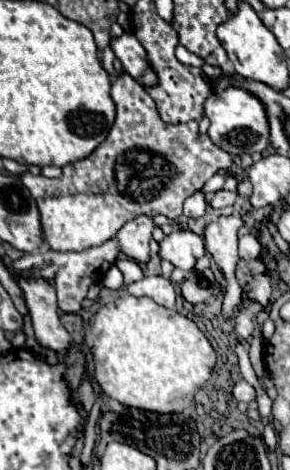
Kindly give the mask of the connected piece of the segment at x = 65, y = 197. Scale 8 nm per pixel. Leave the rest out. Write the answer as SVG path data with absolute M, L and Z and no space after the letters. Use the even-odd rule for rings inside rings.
M124 72L124 74L120 74L120 76L118 76L118 78L116 78L116 80L114 80L114 82L112 82L112 92L110 92L110 94L112 94L112 100L114 100L114 104L116 104L116 108L118 108L118 114L116 114L116 122L114 122L114 126L112 126L112 130L110 130L110 134L108 134L108 138L106 138L106 140L104 140L104 142L102 142L102 144L100 144L100 146L98 146L98 148L96 148L96 150L94 150L94 152L92 152L92 154L90 154L90 156L88 156L88 158L84 158L84 160L78 160L78 162L74 162L74 164L68 164L68 166L64 166L64 172L62 172L62 176L60 176L60 178L46 178L46 176L42 176L42 174L38 174L38 176L34 176L34 174L30 174L30 172L24 172L24 174L22 174L22 176L20 176L20 178L22 178L22 184L24 184L24 186L26 186L26 188L28 188L28 190L30 190L30 194L32 194L32 198L34 198L34 200L36 200L36 204L38 204L38 208L40 208L40 216L42 216L42 232L44 232L44 242L46 242L46 244L48 244L48 246L50 246L50 248L52 248L52 250L58 250L58 252L68 252L68 250L72 250L72 252L80 252L80 250L86 250L86 248L92 248L92 246L100 246L100 244L104 244L104 242L106 242L106 240L110 240L110 238L114 238L114 236L116 236L116 232L118 232L118 230L120 230L120 228L122 228L122 226L124 226L124 224L126 224L126 222L128 222L128 220L132 220L132 218L136 218L136 216L142 216L142 214L150 214L150 216L154 216L154 214L164 214L164 216L166 216L166 218L172 218L172 220L176 220L176 218L180 218L180 216L182 216L182 204L184 204L184 200L186 200L186 198L188 198L188 196L192 196L192 194L194 194L194 192L198 192L198 190L200 190L200 188L202 188L202 186L204 186L204 182L206 182L206 180L208 180L208 178L210 178L210 176L214 176L214 174L216 174L216 172L220 172L220 170L228 170L228 168L230 168L230 166L232 166L232 156L230 156L230 154L228 154L228 152L226 152L226 150L220 150L220 146L216 146L216 144L214 144L214 142L212 142L212 140L210 140L210 138L208 138L208 134L200 134L200 132L198 132L198 122L196 122L196 120L192 120L192 122L186 122L186 124L176 124L176 126L172 126L172 124L166 124L166 122L162 122L162 120L160 120L160 116L158 116L158 110L156 110L156 104L154 104L154 100L152 100L152 98L150 98L150 94L148 94L148 92L146 92L146 90L144 90L144 88L142 88L142 86L140 86L140 84L138 84L138 82L136 82L136 80L134 80L134 78L132 78L132 76L130 76L130 74L126 74L126 72ZM90 194L94 194L94 196L96 196L96 198L98 198L98 216L90 216L90 214L86 214L86 210L88 210L88 212L90 212L90 202L88 202L88 200L86 200L86 198L90 198Z

